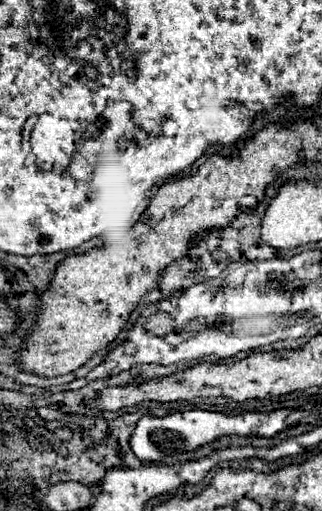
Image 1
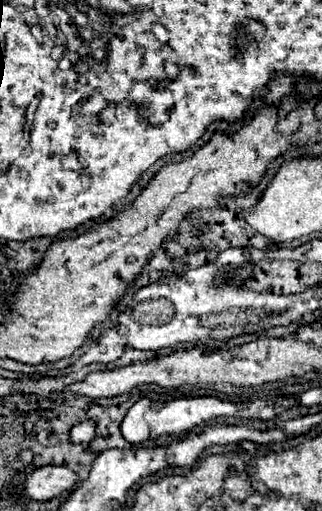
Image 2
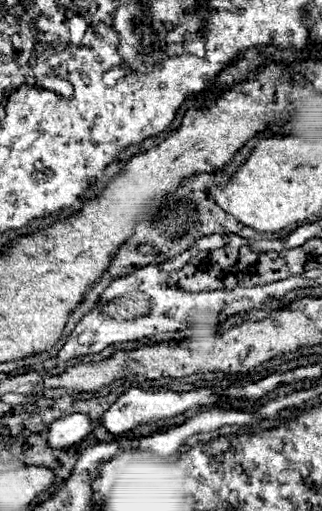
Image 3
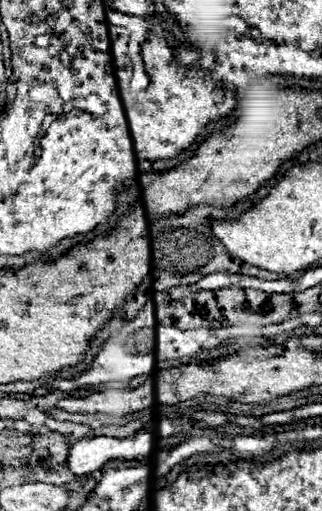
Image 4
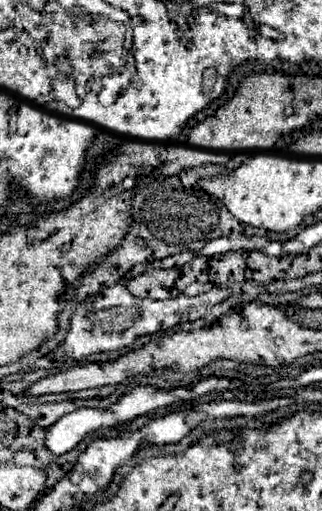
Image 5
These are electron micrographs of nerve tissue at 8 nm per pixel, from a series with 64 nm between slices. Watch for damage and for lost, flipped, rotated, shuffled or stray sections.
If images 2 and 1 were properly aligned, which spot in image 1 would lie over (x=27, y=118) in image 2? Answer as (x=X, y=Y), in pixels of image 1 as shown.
(x=26, y=133)

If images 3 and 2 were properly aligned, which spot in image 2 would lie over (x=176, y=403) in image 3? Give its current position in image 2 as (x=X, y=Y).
(x=189, y=407)

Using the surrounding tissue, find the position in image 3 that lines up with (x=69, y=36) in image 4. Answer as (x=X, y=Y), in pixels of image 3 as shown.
(x=25, y=8)

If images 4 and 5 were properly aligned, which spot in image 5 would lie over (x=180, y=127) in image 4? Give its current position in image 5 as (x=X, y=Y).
(x=173, y=122)

